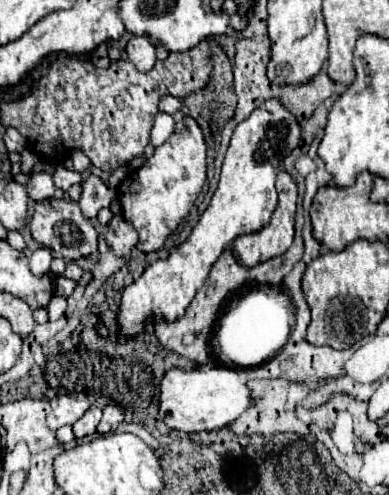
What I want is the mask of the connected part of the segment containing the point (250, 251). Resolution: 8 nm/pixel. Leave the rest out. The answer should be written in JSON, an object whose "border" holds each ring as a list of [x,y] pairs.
{"border":[[[280,171],[276,177],[276,189],[278,189],[278,207],[272,215],[272,221],[256,231],[256,233],[248,233],[248,235],[240,235],[238,239],[234,239],[234,255],[236,259],[244,265],[244,267],[252,267],[256,263],[268,261],[272,257],[282,255],[294,241],[294,223],[296,223],[296,201],[298,201],[298,187],[296,181],[292,179],[292,175],[288,171]]]}

